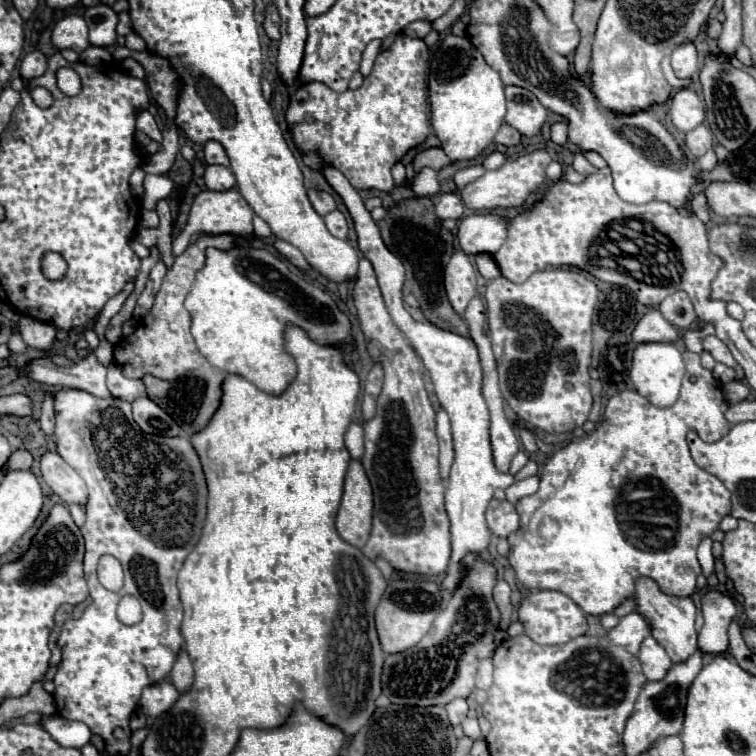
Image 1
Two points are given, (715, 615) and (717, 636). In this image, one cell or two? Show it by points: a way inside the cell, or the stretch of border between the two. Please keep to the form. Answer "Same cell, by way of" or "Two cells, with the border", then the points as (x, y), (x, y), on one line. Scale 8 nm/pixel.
Same cell, by way of (718, 626)

